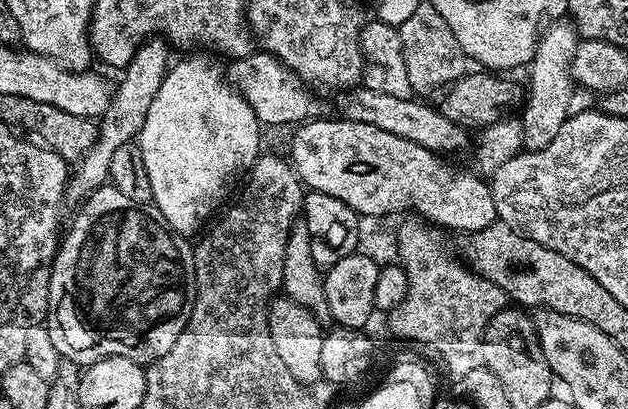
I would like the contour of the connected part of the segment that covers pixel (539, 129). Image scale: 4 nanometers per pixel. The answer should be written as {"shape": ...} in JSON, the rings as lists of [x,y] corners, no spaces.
{"shape":[[[568,19],[553,20],[541,32],[535,55],[528,64],[530,83],[527,84],[525,104],[520,113],[524,149],[527,152],[546,147],[558,135],[571,114],[572,89],[574,90],[572,61],[579,42],[579,33]]]}

